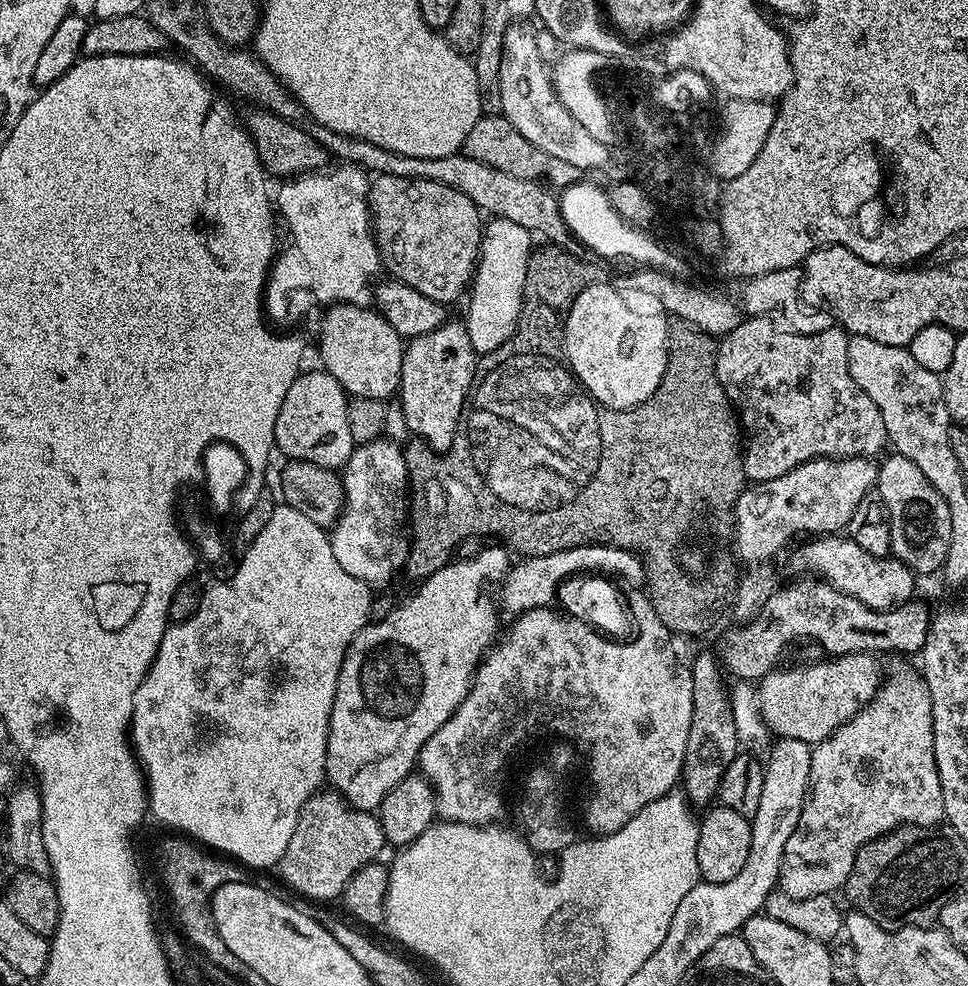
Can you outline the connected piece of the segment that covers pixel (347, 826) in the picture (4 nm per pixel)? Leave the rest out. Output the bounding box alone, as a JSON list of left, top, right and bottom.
[278,790,386,900]

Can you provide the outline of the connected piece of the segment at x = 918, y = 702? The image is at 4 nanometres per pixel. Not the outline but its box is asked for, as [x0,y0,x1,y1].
[779,658,944,898]

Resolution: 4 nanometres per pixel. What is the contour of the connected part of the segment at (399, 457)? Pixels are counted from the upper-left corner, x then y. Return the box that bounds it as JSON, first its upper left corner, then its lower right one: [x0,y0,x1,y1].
[330,438,410,586]

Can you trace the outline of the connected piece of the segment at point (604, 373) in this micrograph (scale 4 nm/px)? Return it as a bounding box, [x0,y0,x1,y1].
[565,282,667,410]

